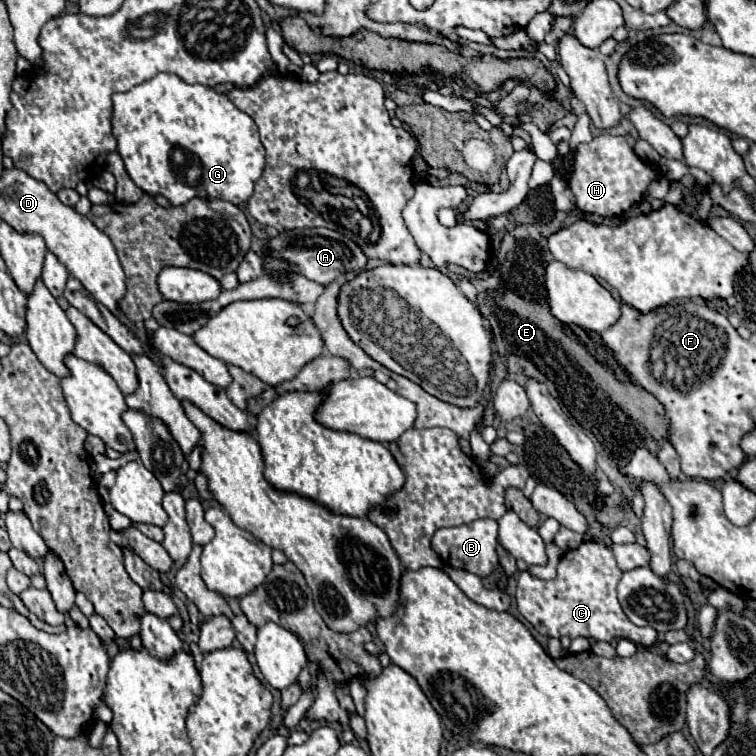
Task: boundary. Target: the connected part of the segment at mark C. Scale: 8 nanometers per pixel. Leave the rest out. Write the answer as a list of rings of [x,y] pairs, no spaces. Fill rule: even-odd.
[[[583,542],[575,550],[567,550],[557,566],[557,576],[553,580],[539,580],[529,570],[519,574],[517,580],[517,608],[533,624],[533,628],[549,638],[595,638],[611,642],[617,638],[627,638],[645,648],[653,646],[659,634],[645,626],[639,628],[629,622],[617,600],[617,582],[621,570],[615,562],[613,552],[601,542]]]

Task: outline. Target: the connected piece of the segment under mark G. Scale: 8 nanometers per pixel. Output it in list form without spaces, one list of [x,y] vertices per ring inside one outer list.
[[[161,72],[127,92],[113,94],[111,124],[117,152],[131,180],[151,196],[165,196],[173,206],[181,206],[191,198],[221,198],[239,206],[251,198],[253,186],[263,174],[265,148],[253,118],[241,112],[225,94],[217,94],[203,84],[187,84],[175,74]]]

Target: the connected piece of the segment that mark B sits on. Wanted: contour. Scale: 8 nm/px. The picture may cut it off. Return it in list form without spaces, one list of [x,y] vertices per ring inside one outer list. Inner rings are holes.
[[[483,518],[483,520],[475,520],[463,526],[455,526],[455,528],[439,528],[433,538],[431,538],[431,548],[439,554],[439,558],[451,566],[451,568],[461,568],[467,572],[477,574],[479,578],[487,578],[493,572],[499,572],[499,580],[497,580],[497,588],[505,590],[507,588],[507,574],[503,572],[503,568],[499,566],[497,560],[497,522],[491,518]]]

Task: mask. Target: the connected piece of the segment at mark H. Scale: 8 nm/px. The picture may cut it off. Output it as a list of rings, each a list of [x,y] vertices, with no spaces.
[[[601,134],[589,144],[579,144],[575,150],[575,172],[569,178],[569,188],[575,194],[579,210],[599,216],[619,216],[643,198],[655,176],[655,170],[639,160],[623,136]]]

